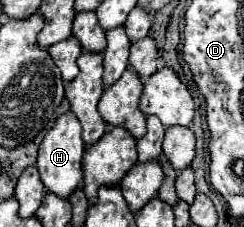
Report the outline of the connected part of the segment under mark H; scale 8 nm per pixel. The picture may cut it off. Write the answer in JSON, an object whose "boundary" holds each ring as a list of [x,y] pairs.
{"boundary":[[[67,111],[61,117],[57,117],[53,129],[43,137],[43,141],[39,145],[37,169],[39,169],[41,181],[47,191],[51,191],[59,197],[69,197],[77,189],[77,185],[83,181],[81,159],[83,159],[85,145],[83,145],[83,139],[79,137],[81,131],[83,131],[83,127],[79,125],[79,121],[75,121],[75,115]]]}

